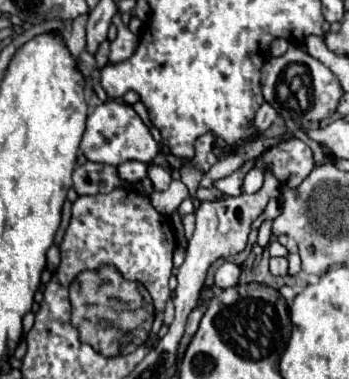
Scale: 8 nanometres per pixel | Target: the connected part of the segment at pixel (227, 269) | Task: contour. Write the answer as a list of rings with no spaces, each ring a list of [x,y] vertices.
[[[225,261],[217,273],[215,273],[215,285],[219,289],[227,289],[227,287],[235,287],[237,281],[239,281],[239,275],[241,275],[241,267],[235,265],[235,263],[229,263]]]

